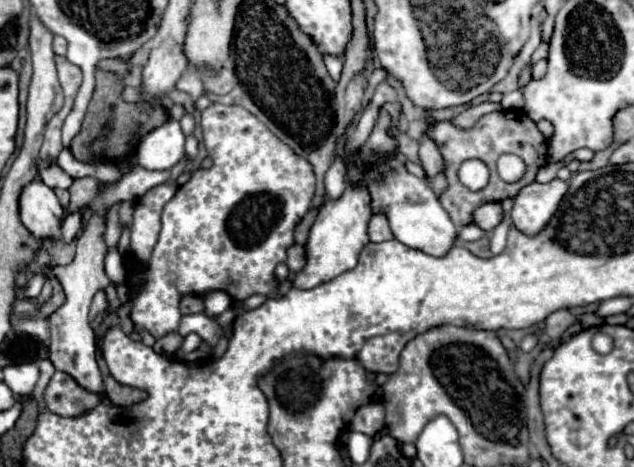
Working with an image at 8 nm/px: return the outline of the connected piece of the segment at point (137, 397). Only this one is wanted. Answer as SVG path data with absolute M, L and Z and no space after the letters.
M112 377L104 379L104 393L108 395L108 399L114 405L130 405L136 401L142 401L146 397L144 391L140 389L132 389L132 387L122 387L120 383L116 383Z

